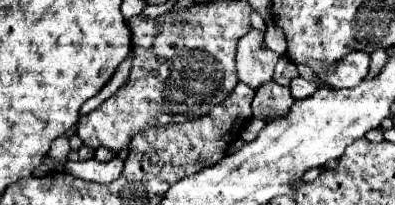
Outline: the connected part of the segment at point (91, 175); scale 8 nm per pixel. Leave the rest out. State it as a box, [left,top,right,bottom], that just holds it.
[65,156,123,184]

